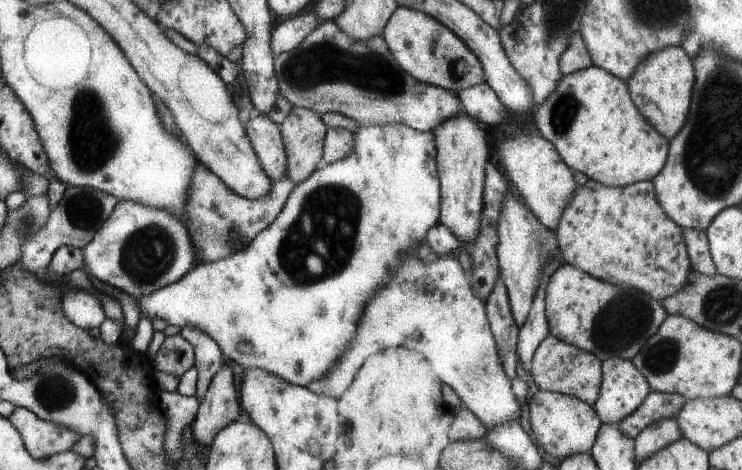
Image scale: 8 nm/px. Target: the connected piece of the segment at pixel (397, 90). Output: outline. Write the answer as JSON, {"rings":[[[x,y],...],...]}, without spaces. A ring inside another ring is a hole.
{"rings":[[[323,20],[315,30],[311,30],[303,38],[303,42],[299,42],[297,48],[275,56],[273,70],[275,70],[275,80],[279,82],[279,94],[285,100],[289,100],[289,104],[293,104],[295,108],[311,110],[317,116],[339,114],[339,116],[351,118],[353,122],[363,122],[363,124],[391,122],[391,124],[405,124],[419,132],[435,132],[435,128],[441,128],[445,120],[451,120],[457,114],[463,114],[463,104],[457,92],[427,86],[407,76],[389,54],[381,34],[373,34],[369,38],[359,40],[339,30],[335,20]]]}

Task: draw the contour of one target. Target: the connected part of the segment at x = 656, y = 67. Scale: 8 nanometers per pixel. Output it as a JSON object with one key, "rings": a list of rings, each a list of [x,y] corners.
{"rings":[[[679,46],[651,50],[647,56],[643,56],[643,60],[639,60],[639,64],[635,64],[631,76],[627,78],[631,102],[635,104],[639,114],[667,140],[671,140],[675,132],[679,132],[687,116],[693,86],[695,86],[693,60],[689,60]]]}

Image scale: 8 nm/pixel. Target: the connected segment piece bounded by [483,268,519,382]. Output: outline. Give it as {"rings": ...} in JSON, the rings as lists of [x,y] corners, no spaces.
{"rings":[[[501,268],[493,280],[491,292],[483,298],[483,304],[485,304],[487,324],[489,324],[491,336],[495,340],[497,360],[503,368],[503,374],[511,382],[513,378],[517,378],[517,336],[519,336],[519,328],[515,326],[515,322],[511,318],[507,286],[505,286]]]}

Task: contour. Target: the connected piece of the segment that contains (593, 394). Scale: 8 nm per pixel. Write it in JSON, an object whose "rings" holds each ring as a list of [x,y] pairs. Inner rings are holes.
{"rings":[[[553,336],[543,338],[543,342],[535,348],[535,354],[531,356],[531,364],[529,364],[529,372],[531,378],[537,386],[537,390],[541,392],[551,392],[551,394],[563,394],[563,396],[571,396],[575,400],[581,400],[589,406],[593,406],[599,398],[599,388],[601,388],[601,360],[585,350],[579,350],[571,344],[565,344],[561,340],[555,340]]]}

